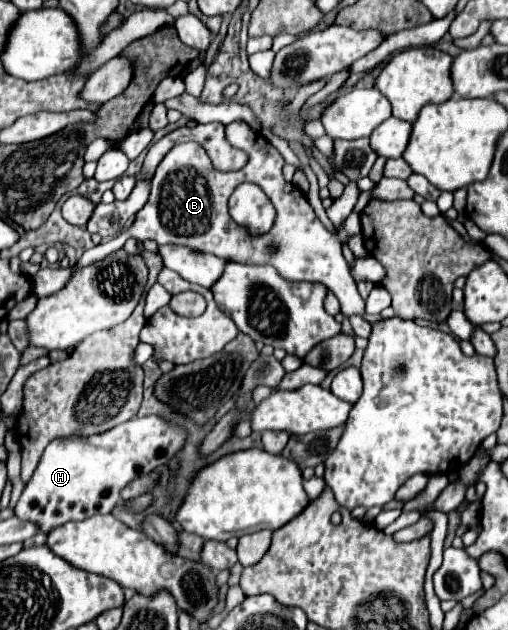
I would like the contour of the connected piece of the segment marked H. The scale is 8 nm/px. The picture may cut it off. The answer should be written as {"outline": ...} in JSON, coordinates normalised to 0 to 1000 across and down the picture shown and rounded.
{"outline":[[[319,660],[260,663],[213,686],[185,692],[118,695],[91,708],[75,743],[31,800],[39,825],[63,825],[83,844],[98,844],[138,825],[169,825],[185,816],[217,816],[236,797],[236,781],[264,759],[327,740],[362,711],[366,683]]]}

